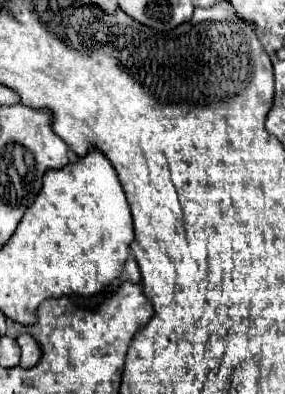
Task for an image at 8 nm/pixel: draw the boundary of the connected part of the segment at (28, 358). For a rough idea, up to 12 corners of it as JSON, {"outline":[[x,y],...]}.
{"outline":[[22,333],[20,365],[34,367],[42,355],[32,335]]}

